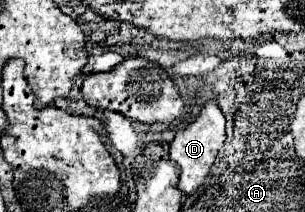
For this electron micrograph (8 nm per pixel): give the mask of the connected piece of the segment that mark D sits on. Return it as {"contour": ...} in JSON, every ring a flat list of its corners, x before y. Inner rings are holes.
{"contour":[[206,102,206,106,202,108,200,116,184,130,178,130,174,140,170,142,170,160,174,160,180,166,180,182,178,182,178,190,184,192,186,196,196,192,206,176,210,174,210,168,218,156,220,146,226,140,226,130,224,130,224,114,218,108,216,102]]}

